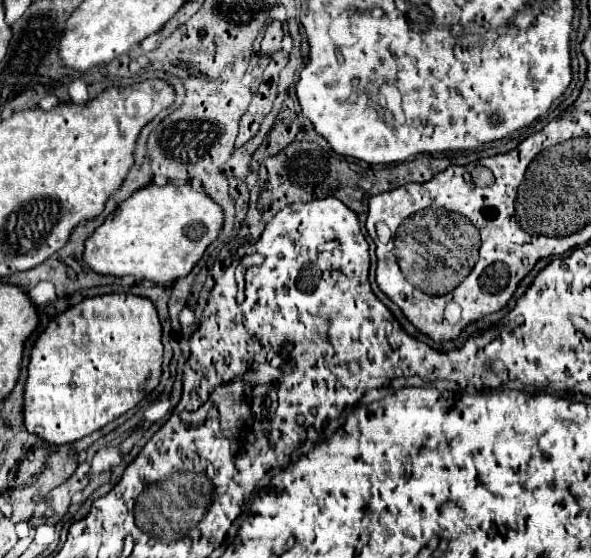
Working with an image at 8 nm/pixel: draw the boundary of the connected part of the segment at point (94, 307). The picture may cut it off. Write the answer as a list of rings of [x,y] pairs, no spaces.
[[[104,294],[104,296],[92,296],[92,298],[84,298],[82,302],[68,306],[62,314],[56,314],[50,324],[46,326],[46,330],[40,332],[40,336],[36,338],[32,352],[30,352],[30,362],[28,362],[28,378],[26,378],[26,388],[24,388],[24,404],[22,404],[22,416],[24,416],[24,426],[30,434],[40,436],[42,440],[50,442],[50,444],[68,444],[68,442],[76,442],[88,434],[92,434],[94,430],[100,430],[102,426],[106,426],[108,422],[116,420],[118,416],[122,416],[124,412],[128,412],[130,408],[134,408],[140,400],[144,400],[160,382],[162,376],[162,326],[156,314],[154,304],[148,298],[142,296],[134,296],[134,294]]]

